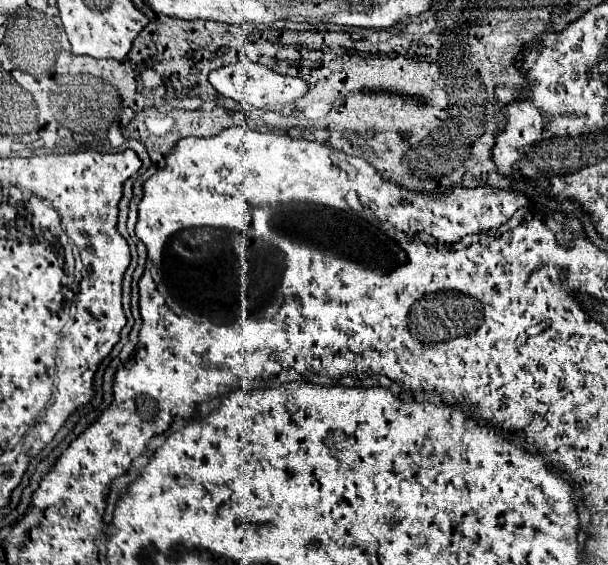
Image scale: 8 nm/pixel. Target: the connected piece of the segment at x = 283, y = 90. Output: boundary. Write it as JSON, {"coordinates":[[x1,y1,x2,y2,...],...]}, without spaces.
{"coordinates":[[239,61,227,67,221,67,209,75,209,83,223,95,237,99,237,102,253,107,267,107,267,105,285,105,299,101,307,91,309,85,305,85,303,79,297,77,283,77,263,65,251,63,251,61]]}

